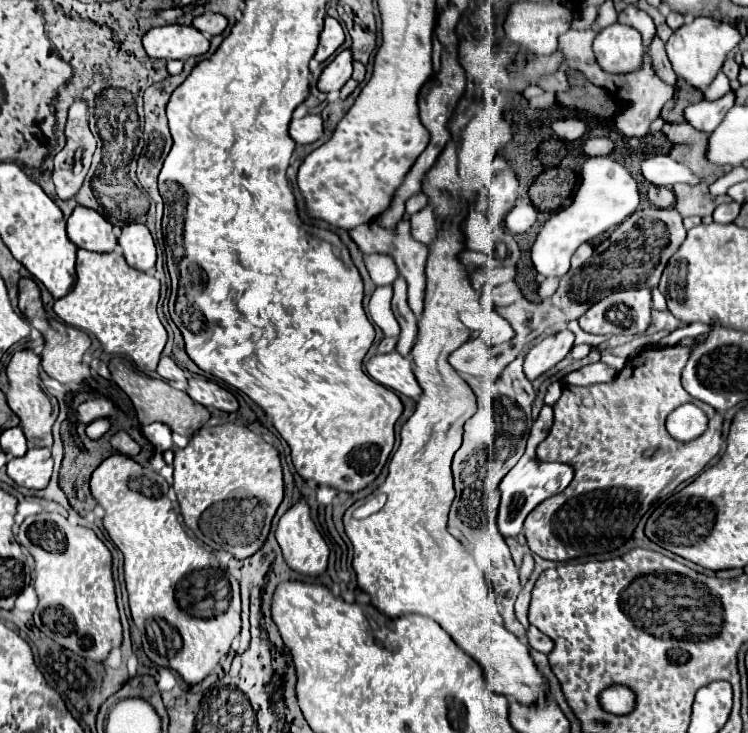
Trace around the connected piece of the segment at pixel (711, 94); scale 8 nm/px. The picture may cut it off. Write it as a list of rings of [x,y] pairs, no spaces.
[[[722,71],[716,75],[716,79],[708,85],[708,89],[704,91],[704,97],[706,99],[718,99],[718,97],[724,97],[728,91],[732,91],[730,89],[730,81],[728,81],[728,77],[724,77],[722,75]]]

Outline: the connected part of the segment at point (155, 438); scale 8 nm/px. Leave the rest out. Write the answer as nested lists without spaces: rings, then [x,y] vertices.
[[[150,423],[146,427],[142,427],[146,439],[160,451],[166,451],[172,447],[172,435],[170,435],[170,427],[164,423]]]

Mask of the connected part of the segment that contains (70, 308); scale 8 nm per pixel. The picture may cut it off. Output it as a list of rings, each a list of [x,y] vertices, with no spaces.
[[[78,249],[76,269],[78,281],[68,295],[54,301],[54,313],[64,323],[94,333],[106,353],[131,360],[142,373],[156,371],[160,353],[166,345],[166,329],[156,315],[160,281],[132,269],[120,249],[112,253]]]

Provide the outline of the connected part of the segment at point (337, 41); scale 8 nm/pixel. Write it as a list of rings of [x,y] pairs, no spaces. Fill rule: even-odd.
[[[326,15],[326,23],[324,23],[324,29],[320,33],[320,45],[318,45],[318,51],[316,51],[314,59],[318,63],[326,61],[342,43],[344,43],[344,29],[342,29],[340,21]]]

